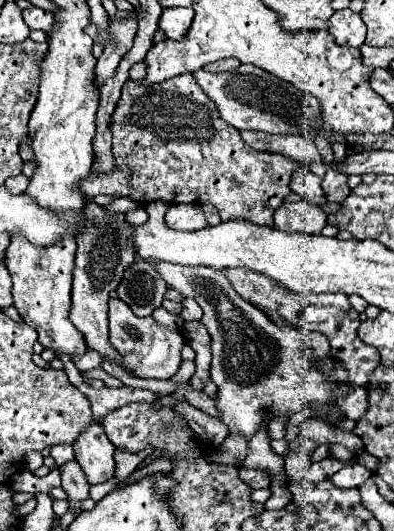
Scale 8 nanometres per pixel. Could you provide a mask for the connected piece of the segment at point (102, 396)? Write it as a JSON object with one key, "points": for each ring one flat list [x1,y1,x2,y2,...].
{"points":[[61,356,61,360,65,364,65,372,69,376,69,382,75,388,79,388,87,396,87,400,91,402,91,410,93,410,93,418,95,420,103,418,111,410,117,410,117,408,121,408,125,404,131,404,131,402,153,402,157,398,149,390,131,388,131,386,119,386,119,388,103,386,103,388,93,388,91,384,87,384,81,378,81,372,75,368,75,364,67,356]]}

